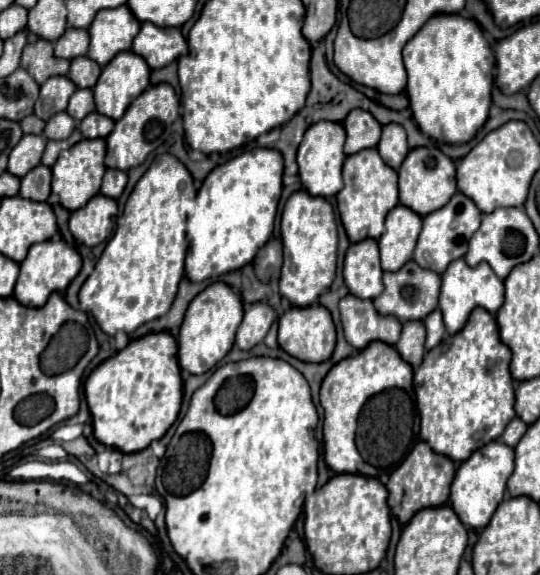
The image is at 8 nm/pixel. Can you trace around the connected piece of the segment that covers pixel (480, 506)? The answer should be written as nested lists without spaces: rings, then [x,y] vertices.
[[[491,441],[483,449],[477,449],[467,461],[459,465],[457,475],[451,483],[449,505],[457,513],[463,525],[471,529],[483,529],[491,521],[491,515],[495,513],[497,505],[505,497],[505,483],[513,473],[513,459],[515,459],[515,453],[511,447],[507,447],[501,441]]]

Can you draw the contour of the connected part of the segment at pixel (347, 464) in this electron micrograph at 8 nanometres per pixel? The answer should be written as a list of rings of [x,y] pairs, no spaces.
[[[373,341],[367,349],[339,361],[323,379],[321,385],[321,407],[325,411],[323,421],[323,445],[325,463],[333,473],[359,473],[385,481],[393,467],[399,467],[413,445],[413,423],[415,423],[415,393],[413,393],[413,369],[407,365],[395,347]]]

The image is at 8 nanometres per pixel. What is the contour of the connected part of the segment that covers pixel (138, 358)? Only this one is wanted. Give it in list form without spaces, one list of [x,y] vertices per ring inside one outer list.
[[[165,331],[149,333],[137,341],[131,341],[123,351],[109,357],[99,367],[95,367],[85,381],[85,397],[93,419],[93,435],[99,443],[113,447],[121,453],[143,451],[149,447],[151,441],[161,439],[179,415],[181,395],[183,395],[183,383],[181,383],[181,367],[177,361],[177,343]]]

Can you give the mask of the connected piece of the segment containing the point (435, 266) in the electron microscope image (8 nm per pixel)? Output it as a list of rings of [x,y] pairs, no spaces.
[[[455,193],[455,197],[451,197],[451,201],[443,209],[437,209],[435,213],[423,217],[423,231],[419,235],[413,261],[423,269],[431,269],[441,275],[451,261],[467,253],[469,239],[479,229],[479,223],[481,223],[481,213],[477,205],[463,193]]]

